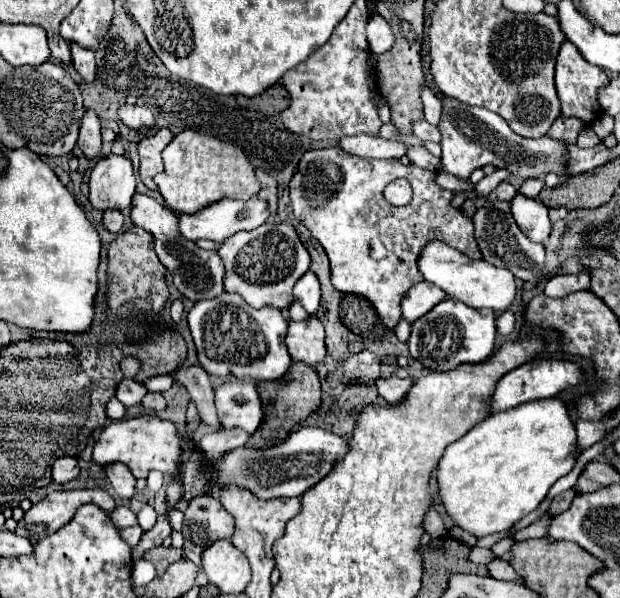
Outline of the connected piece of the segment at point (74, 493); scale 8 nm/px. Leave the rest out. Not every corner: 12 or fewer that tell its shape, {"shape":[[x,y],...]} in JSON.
{"shape":[[100,488],[52,492],[24,514],[16,534],[36,544],[68,524],[82,504],[106,512]]}

